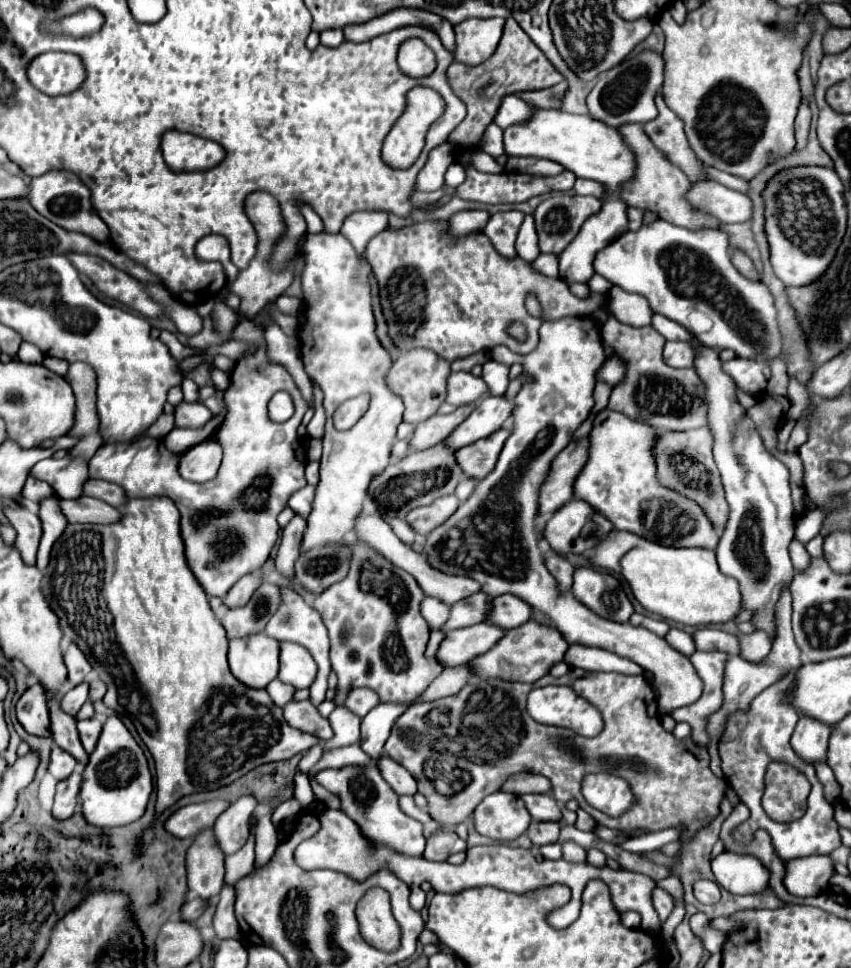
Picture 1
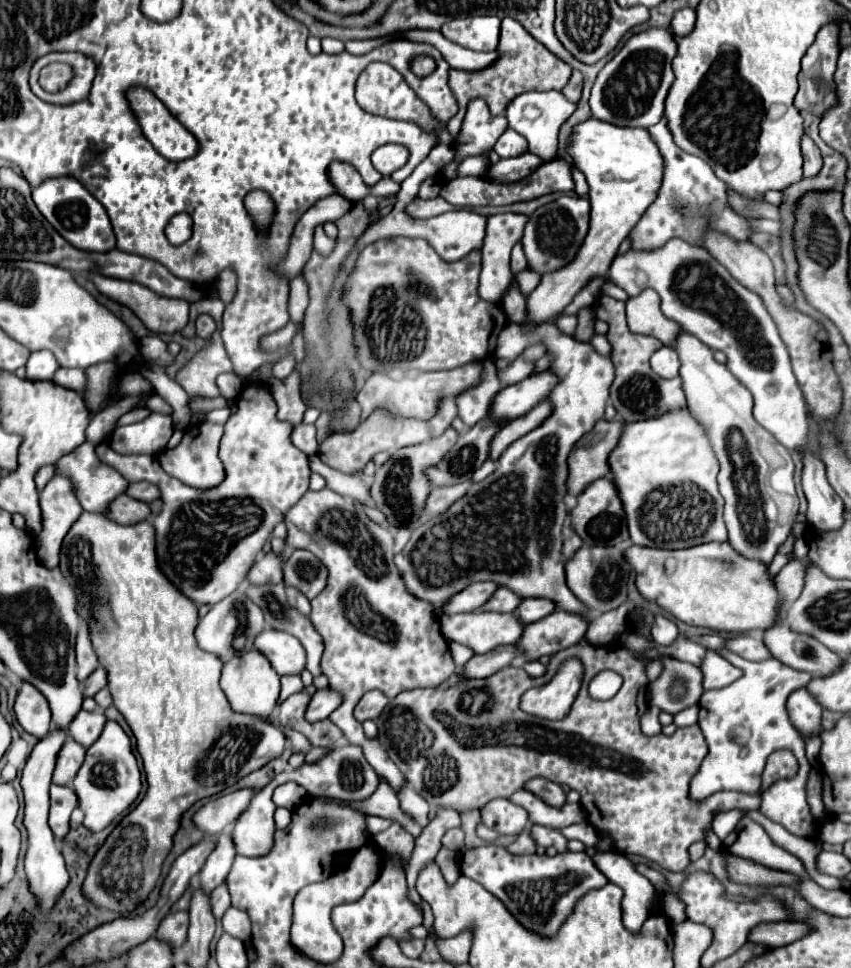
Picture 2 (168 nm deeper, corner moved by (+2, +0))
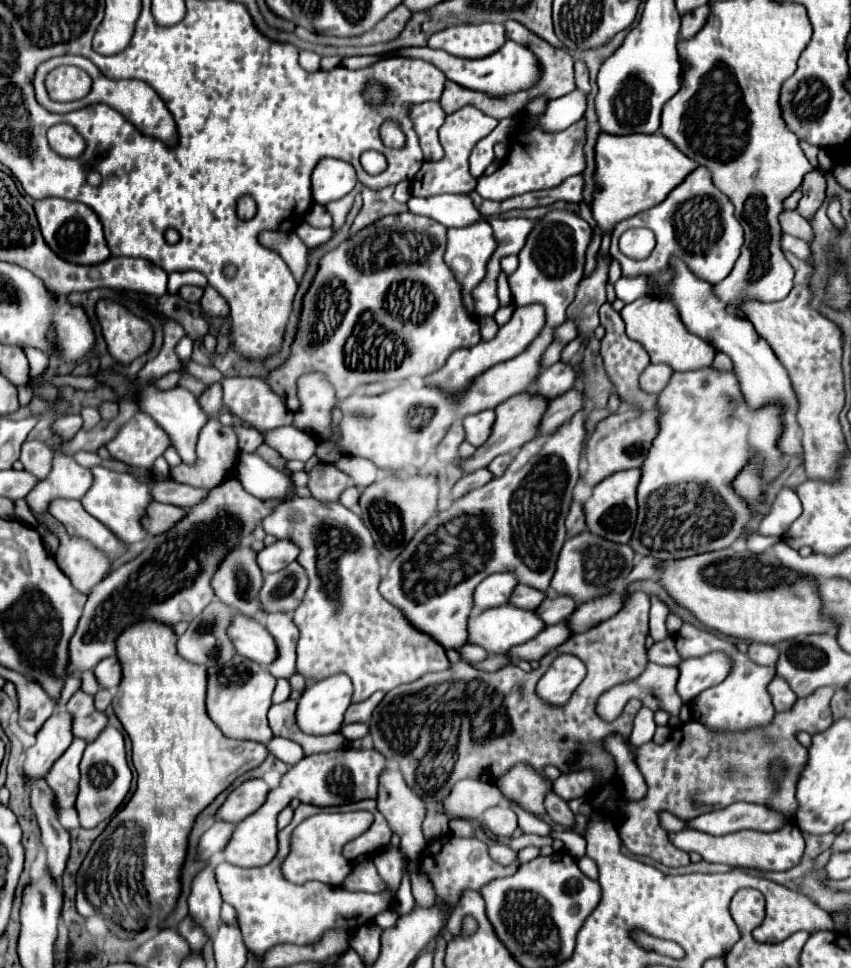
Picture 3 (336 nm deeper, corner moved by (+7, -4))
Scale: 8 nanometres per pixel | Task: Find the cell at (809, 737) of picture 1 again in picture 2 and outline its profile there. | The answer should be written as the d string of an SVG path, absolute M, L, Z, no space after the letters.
M807 687L795 689L787 697L789 719L799 729L799 733L803 737L819 735L819 731L821 731L821 711L823 711L821 705L815 701L815 697L811 697L811 693L807 693Z

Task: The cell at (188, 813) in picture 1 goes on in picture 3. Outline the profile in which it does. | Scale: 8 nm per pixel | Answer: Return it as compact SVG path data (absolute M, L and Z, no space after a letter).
M262 779L244 781L220 805L220 809L216 811L216 821L240 823L262 805L262 801L266 799L266 793L268 793L268 785Z

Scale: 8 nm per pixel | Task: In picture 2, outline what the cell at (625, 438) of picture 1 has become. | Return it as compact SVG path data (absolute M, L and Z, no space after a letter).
M689 407L671 409L671 413L663 413L663 417L653 417L651 421L625 425L623 437L609 457L609 467L625 505L627 525L631 541L635 545L655 549L687 549L709 541L727 541L727 529L723 521L723 497L717 489L719 461L711 449L705 429L691 415Z

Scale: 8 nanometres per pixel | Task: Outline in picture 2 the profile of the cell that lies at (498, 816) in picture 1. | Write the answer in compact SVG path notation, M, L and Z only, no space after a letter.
M493 799L481 809L483 823L501 835L519 835L527 825L527 811L509 799Z

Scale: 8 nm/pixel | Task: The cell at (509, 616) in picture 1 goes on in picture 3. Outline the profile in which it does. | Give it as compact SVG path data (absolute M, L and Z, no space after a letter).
M552 595L542 601L542 605L536 609L536 615L546 623L546 625L556 625L566 621L566 617L576 609L576 603L570 601L570 597L560 597Z

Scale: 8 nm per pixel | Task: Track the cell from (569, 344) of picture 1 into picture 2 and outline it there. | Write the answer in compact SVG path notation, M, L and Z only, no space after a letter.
M515 323L507 325L499 333L495 357L501 355L499 351L509 351L509 357L515 357L513 351L523 351L539 341L543 341L549 353L555 355L551 371L561 379L561 383L549 395L549 401L553 403L553 415L541 427L509 445L503 451L503 457L499 457L499 465L493 475L479 483L473 483L469 491L461 499L457 499L447 511L419 525L413 531L405 549L395 555L395 565L403 577L403 583L407 585L407 591L413 597L431 603L435 611L443 611L443 605L447 605L447 601L455 593L463 591L469 583L497 581L505 587L511 587L521 597L545 597L555 601L559 609L567 609L571 613L581 613L583 617L587 617L587 609L577 601L575 595L571 595L565 585L565 559L561 555L561 527L567 517L567 457L575 443L585 433L589 433L599 419L603 419L609 399L609 387L613 381L613 363L609 357L599 355L591 345L579 343L577 339L563 335L555 327L555 323L547 323L531 331L523 331L523 327Z

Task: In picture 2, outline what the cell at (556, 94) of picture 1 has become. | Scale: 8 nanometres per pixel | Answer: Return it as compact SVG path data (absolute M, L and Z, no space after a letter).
M573 71L567 87L563 89L563 95L567 95L567 99L571 101L579 101L581 91L583 91L583 75L579 71Z

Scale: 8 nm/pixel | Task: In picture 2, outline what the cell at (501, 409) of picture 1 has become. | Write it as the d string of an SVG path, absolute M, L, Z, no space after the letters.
M543 371L543 373L527 377L521 383L507 385L495 397L491 417L515 419L529 413L537 403L549 397L551 389L555 389L557 383L559 383L559 377L555 377L551 371Z

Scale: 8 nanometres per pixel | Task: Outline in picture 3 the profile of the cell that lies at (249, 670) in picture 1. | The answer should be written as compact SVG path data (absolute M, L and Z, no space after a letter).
M236 655L226 665L208 669L208 697L206 697L208 715L222 729L222 733L226 733L226 737L268 743L274 737L266 719L266 713L272 705L274 687L276 677L268 669L242 655Z

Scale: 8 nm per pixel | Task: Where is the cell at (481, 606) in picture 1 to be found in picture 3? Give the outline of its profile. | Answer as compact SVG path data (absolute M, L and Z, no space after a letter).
M516 585L512 595L510 595L510 605L518 607L518 609L536 609L548 595L542 593L542 591L536 591L536 589L530 589L528 585Z

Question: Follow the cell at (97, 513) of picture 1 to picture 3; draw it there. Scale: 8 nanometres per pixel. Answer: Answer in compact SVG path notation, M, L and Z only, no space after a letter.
M150 503L146 513L142 515L142 527L146 529L146 533L158 535L170 529L170 525L174 525L174 521L178 521L178 517L182 517L184 509L178 509L174 505L164 505L164 503Z

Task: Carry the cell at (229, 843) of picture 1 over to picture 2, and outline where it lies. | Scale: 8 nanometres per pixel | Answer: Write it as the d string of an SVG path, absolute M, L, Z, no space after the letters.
M221 833L217 837L215 851L207 857L207 863L199 871L199 887L205 893L211 893L215 887L219 887L225 881L233 859L235 859L233 839L229 833Z

